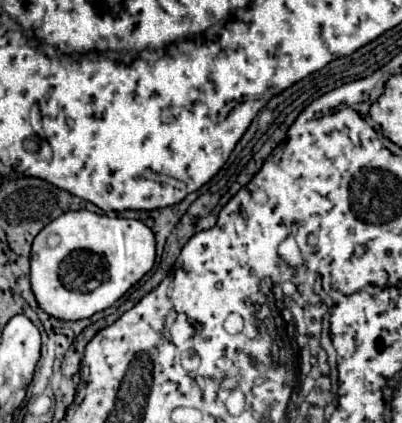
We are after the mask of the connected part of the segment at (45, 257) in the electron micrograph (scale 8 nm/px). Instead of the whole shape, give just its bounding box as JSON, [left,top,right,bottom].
[31,210,155,320]

